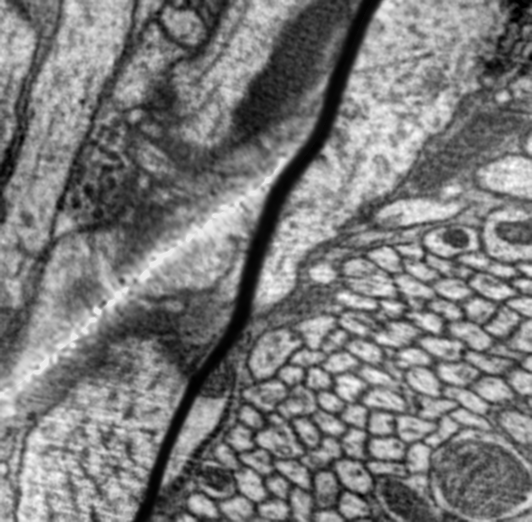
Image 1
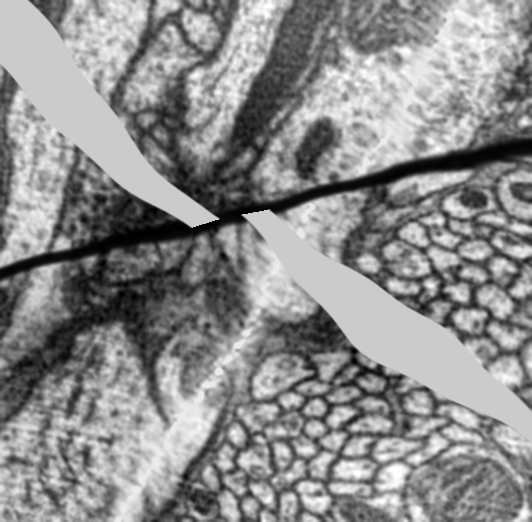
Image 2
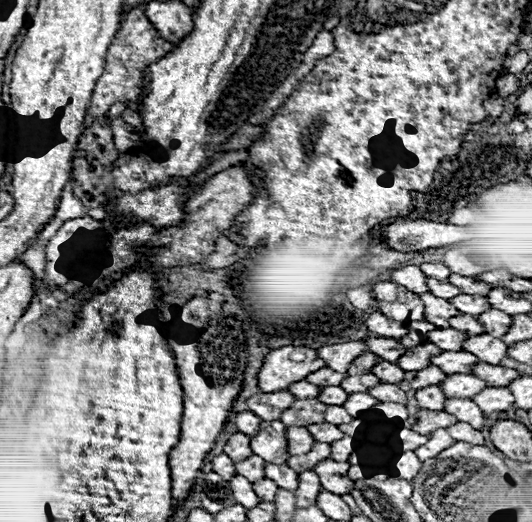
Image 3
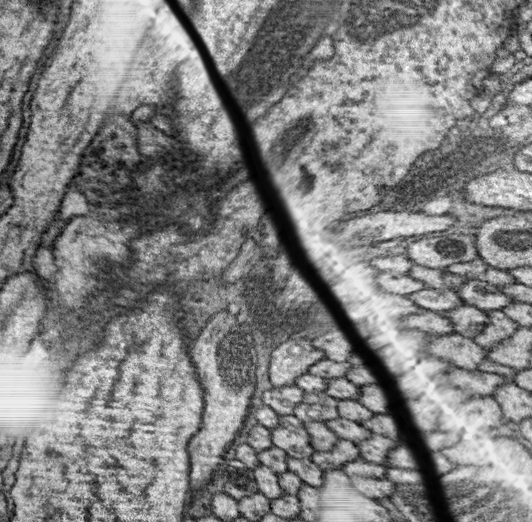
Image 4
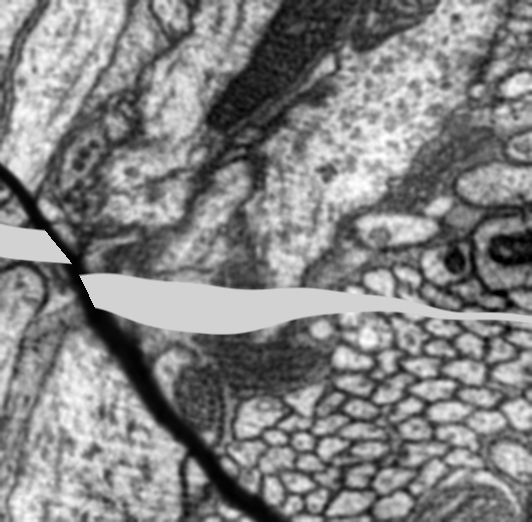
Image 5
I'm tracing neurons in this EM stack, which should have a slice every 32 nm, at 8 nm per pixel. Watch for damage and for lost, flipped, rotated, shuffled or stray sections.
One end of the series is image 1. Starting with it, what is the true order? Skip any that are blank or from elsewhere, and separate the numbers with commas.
1, 2, 4, 3, 5

